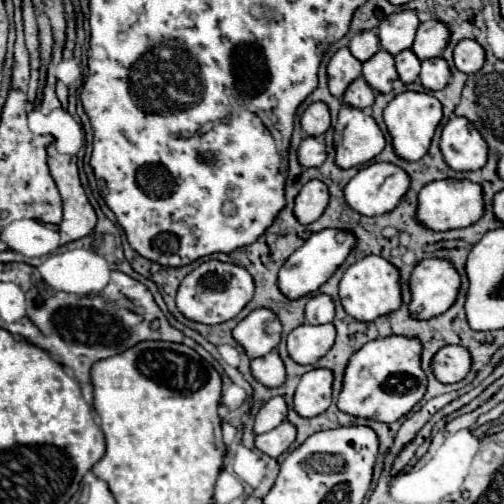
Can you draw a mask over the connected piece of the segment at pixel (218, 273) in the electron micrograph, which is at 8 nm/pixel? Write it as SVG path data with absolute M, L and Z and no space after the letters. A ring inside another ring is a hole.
M208 260L202 262L194 272L190 272L176 294L176 306L178 310L202 324L222 324L230 318L234 318L254 296L254 280L250 272L242 266L228 264L228 262L218 262L218 260Z

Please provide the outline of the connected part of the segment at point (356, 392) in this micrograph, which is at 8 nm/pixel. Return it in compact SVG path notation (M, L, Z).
M386 336L366 342L348 362L344 388L338 396L338 408L352 416L396 422L406 416L426 394L426 372L422 370L422 344L416 338Z

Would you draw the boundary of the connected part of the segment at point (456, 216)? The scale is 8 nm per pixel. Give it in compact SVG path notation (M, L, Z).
M436 180L426 184L418 194L418 220L432 230L452 230L472 226L484 216L484 190L472 180Z

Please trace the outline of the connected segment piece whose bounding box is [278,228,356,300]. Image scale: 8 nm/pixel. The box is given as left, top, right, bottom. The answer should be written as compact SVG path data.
M326 228L326 230L312 234L280 268L280 274L278 274L280 290L292 300L306 296L310 292L316 292L338 270L338 266L348 258L348 254L352 252L354 246L356 246L356 236L354 236L354 232L348 232L348 230Z

